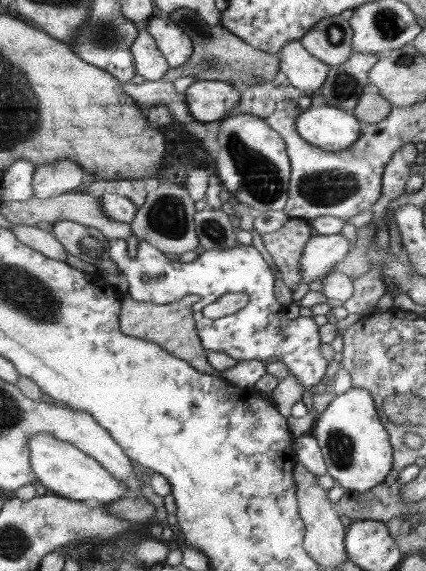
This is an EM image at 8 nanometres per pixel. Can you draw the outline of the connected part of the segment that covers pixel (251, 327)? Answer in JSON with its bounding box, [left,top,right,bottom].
[108,238,329,389]

